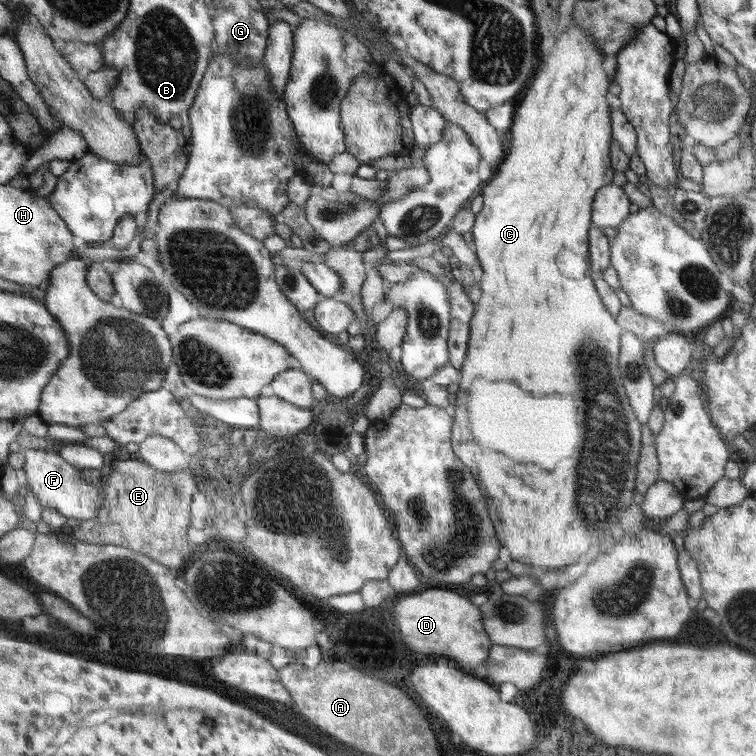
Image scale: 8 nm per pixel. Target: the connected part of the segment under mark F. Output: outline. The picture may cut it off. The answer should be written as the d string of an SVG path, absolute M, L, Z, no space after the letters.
M23 449L24 470L29 480L29 488L42 507L56 509L67 519L90 520L97 518L102 510L103 494L101 488L86 482L82 477L82 471L66 461L56 451Z

